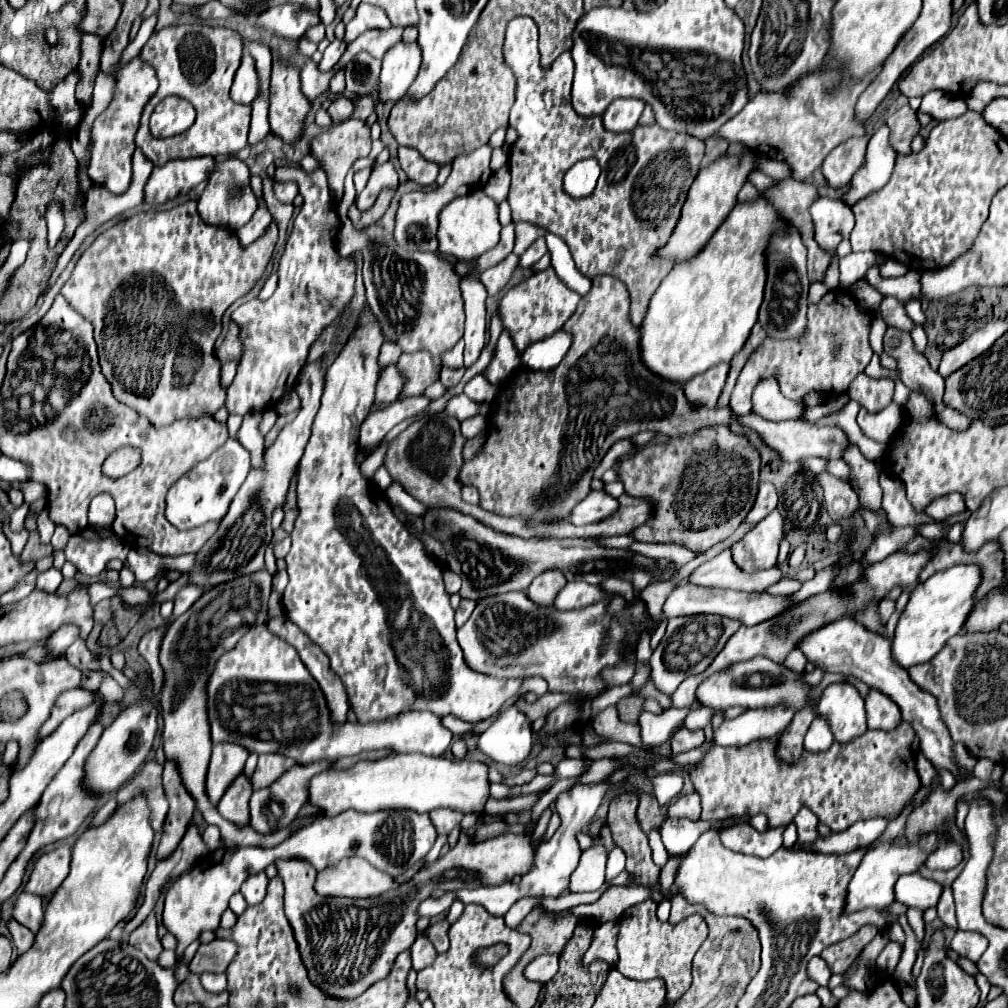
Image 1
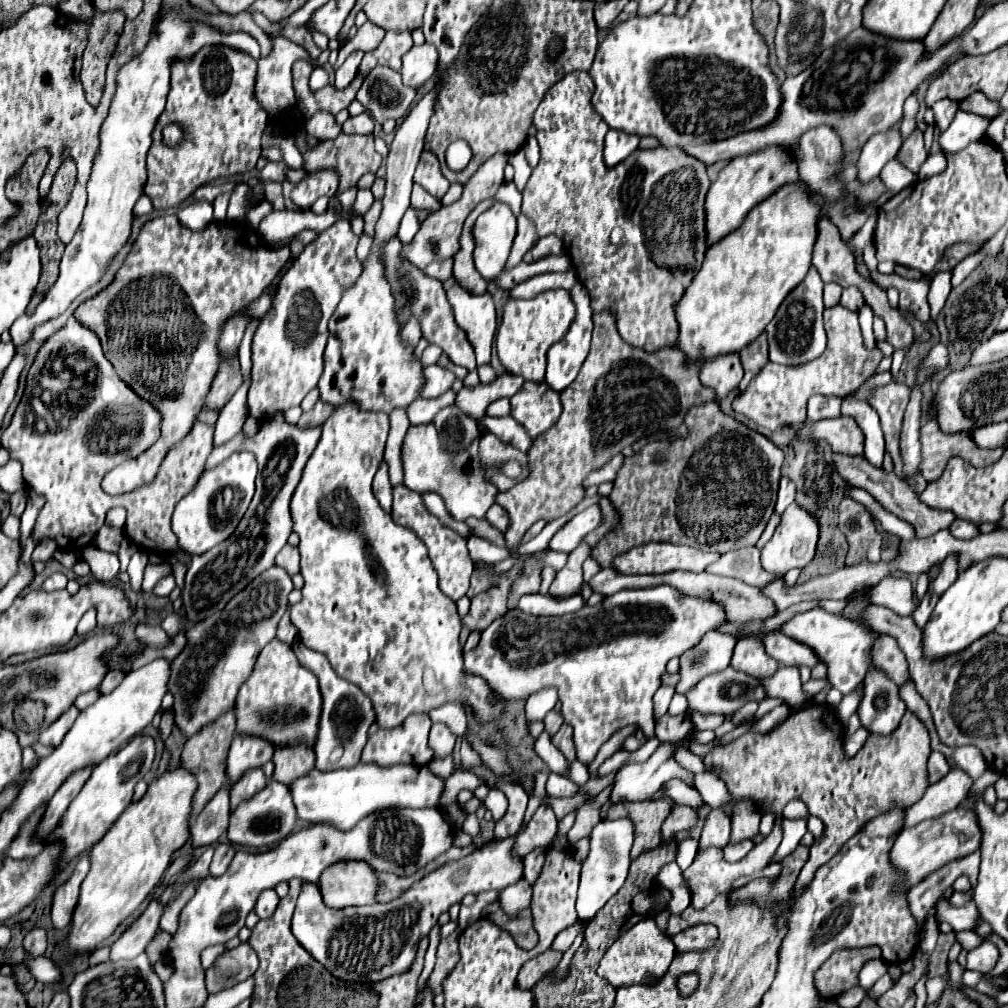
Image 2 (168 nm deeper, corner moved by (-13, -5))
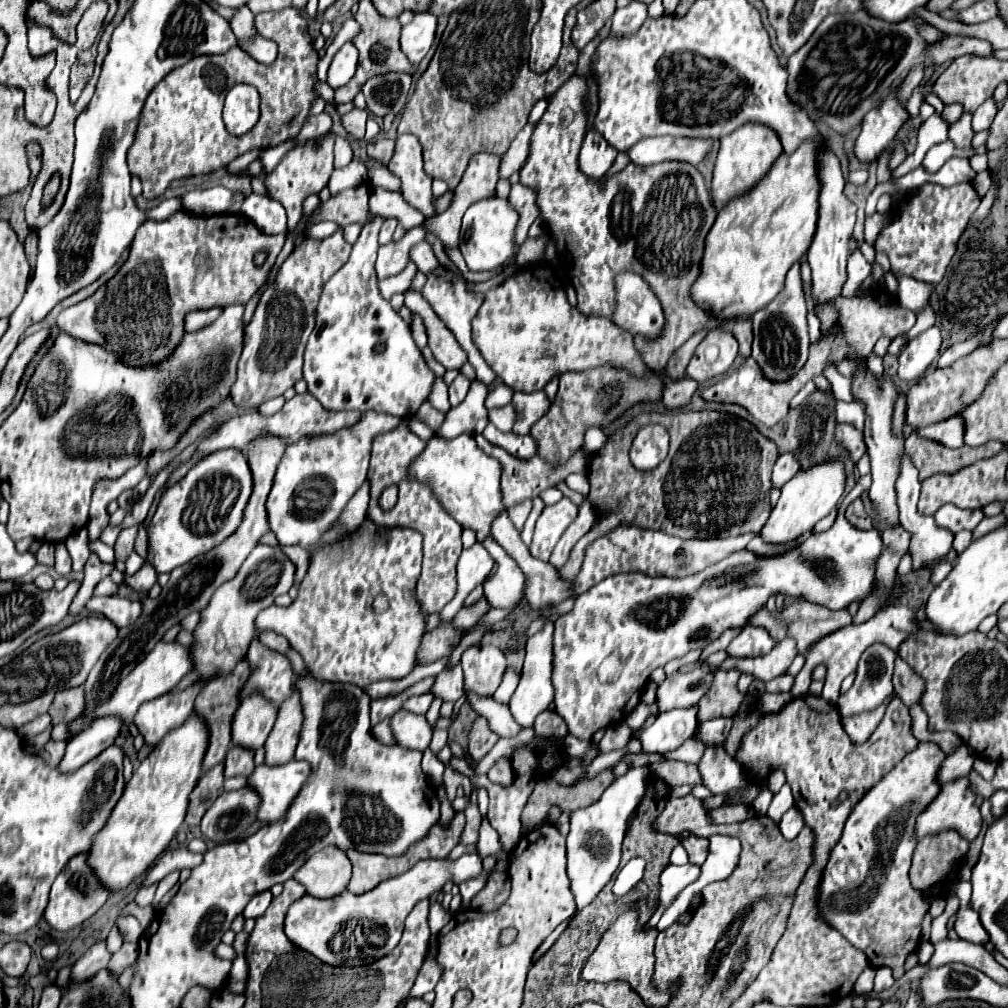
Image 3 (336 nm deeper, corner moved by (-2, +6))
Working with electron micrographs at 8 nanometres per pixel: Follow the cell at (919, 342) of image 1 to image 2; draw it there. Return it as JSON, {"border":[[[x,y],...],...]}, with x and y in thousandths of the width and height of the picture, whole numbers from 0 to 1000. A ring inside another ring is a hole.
{"border":[[[943,269],[928,272],[924,286],[922,286],[922,292],[920,292],[920,298],[922,298],[922,304],[924,304],[924,317],[922,317],[924,321],[930,319],[930,313],[936,308],[941,290],[943,290]]]}

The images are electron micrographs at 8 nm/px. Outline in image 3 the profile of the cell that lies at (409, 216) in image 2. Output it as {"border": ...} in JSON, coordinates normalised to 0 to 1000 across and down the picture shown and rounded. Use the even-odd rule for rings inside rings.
{"border":[[[383,217],[383,219],[379,221],[377,235],[375,235],[375,241],[377,241],[377,243],[383,243],[383,241],[387,241],[387,239],[389,239],[389,233],[391,233],[393,223],[395,223],[395,219],[393,219],[393,217]]]}

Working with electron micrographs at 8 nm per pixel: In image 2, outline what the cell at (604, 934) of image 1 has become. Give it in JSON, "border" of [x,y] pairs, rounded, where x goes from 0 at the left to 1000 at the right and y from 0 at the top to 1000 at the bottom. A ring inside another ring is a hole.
{"border":[[[640,911],[640,913],[632,915],[630,919],[626,919],[622,925],[618,925],[608,935],[608,938],[596,950],[592,966],[602,970],[604,976],[608,976],[610,980],[626,978],[626,976],[642,976],[646,966],[656,968],[656,966],[662,964],[668,948],[670,948],[670,938],[666,937],[666,933],[656,929],[648,911],[646,913]]]}

